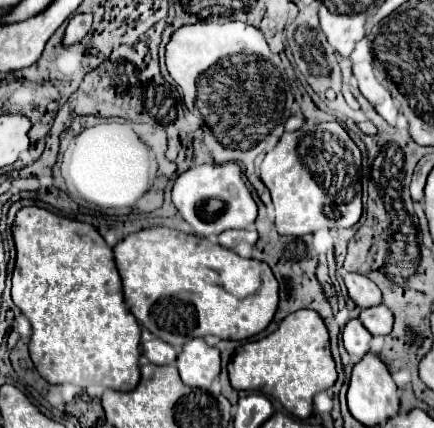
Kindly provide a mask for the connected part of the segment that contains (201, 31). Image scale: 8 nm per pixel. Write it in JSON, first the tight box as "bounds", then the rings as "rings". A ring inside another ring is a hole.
{"bounds":[165,21,271,105],"rings":[[[199,21],[195,25],[185,25],[171,35],[165,59],[171,77],[183,89],[185,105],[195,105],[195,93],[199,93],[199,77],[203,77],[203,73],[207,73],[215,61],[227,61],[227,57],[267,57],[267,61],[271,61],[271,49],[263,31],[243,21],[229,21],[223,25]]]}

